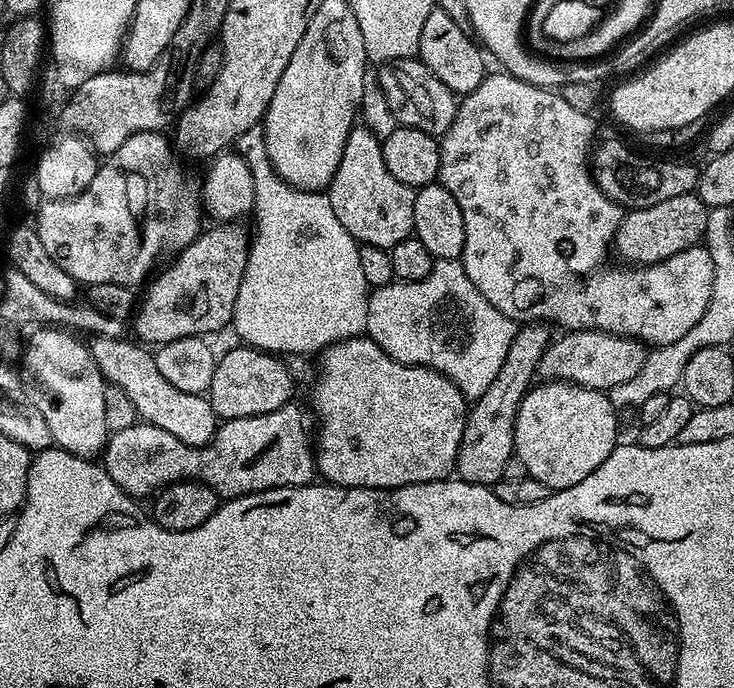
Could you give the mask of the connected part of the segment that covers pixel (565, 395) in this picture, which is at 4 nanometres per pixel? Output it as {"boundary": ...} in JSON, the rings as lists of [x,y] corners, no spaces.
{"boundary":[[[550,380],[529,388],[516,411],[514,422],[514,455],[526,466],[528,475],[538,482],[546,482],[553,490],[578,486],[582,478],[594,474],[612,451],[618,447],[616,440],[616,408],[605,393],[593,388],[568,384],[564,380]]]}

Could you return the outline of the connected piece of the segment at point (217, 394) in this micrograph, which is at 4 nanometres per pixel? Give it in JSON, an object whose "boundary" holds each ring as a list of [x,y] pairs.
{"boundary":[[[251,346],[239,347],[230,349],[225,356],[221,355],[217,359],[214,378],[206,393],[221,421],[250,418],[254,414],[270,414],[270,410],[278,410],[293,399],[294,376],[279,355],[262,352]]]}

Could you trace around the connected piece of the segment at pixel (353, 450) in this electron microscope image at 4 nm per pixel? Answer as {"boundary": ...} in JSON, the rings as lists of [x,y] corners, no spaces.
{"boundary":[[[367,334],[352,336],[349,340],[337,340],[335,344],[330,344],[323,349],[320,358],[318,370],[319,372],[321,370],[321,373],[317,373],[316,379],[318,378],[318,380],[312,388],[313,409],[311,408],[311,411],[318,423],[314,438],[316,471],[327,483],[334,484],[337,488],[401,488],[411,484],[446,480],[455,473],[458,446],[462,442],[462,430],[466,430],[470,404],[460,393],[458,386],[454,386],[454,382],[450,382],[450,378],[446,378],[440,372],[435,372],[433,368],[418,368],[414,364],[403,364],[390,358],[390,354],[386,354],[382,350],[382,346],[375,344]]]}

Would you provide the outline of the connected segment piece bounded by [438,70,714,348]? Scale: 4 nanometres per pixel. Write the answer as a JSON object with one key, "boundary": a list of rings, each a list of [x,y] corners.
{"boundary":[[[503,70],[489,71],[484,81],[474,90],[470,90],[456,105],[454,122],[445,130],[440,142],[440,175],[438,182],[450,194],[454,194],[454,202],[462,209],[462,222],[466,226],[466,242],[462,263],[466,274],[470,274],[470,282],[478,286],[478,290],[494,306],[494,310],[502,310],[506,318],[517,322],[547,322],[557,324],[560,330],[579,330],[581,328],[597,328],[600,332],[609,332],[615,336],[630,336],[645,346],[661,348],[682,339],[690,331],[698,318],[710,306],[710,290],[714,290],[714,258],[710,258],[707,247],[697,246],[682,250],[682,254],[674,254],[657,264],[643,266],[619,266],[620,268],[600,268],[608,260],[608,248],[613,247],[616,231],[624,221],[625,209],[610,199],[596,184],[590,167],[590,157],[594,151],[596,124],[593,117],[582,110],[573,110],[562,98],[559,91],[551,88],[539,88],[530,82],[522,82]]]}

